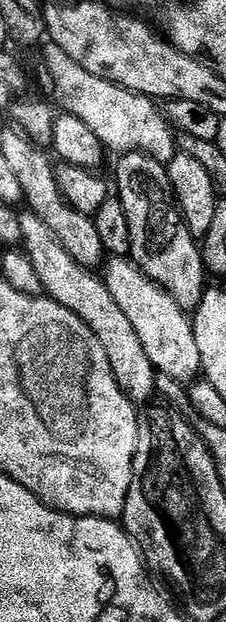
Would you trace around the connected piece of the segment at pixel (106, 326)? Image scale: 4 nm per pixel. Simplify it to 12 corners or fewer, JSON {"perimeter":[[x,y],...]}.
{"perimeter":[[40,216],[21,249],[45,297],[96,332],[131,402],[159,375],[105,281],[76,264]]}

